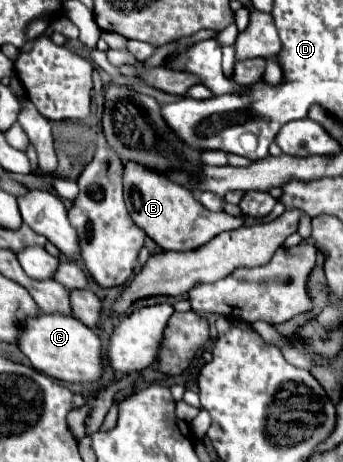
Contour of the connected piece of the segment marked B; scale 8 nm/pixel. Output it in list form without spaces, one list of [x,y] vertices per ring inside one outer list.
[[[125,163],[125,205],[137,227],[145,231],[163,251],[193,251],[209,243],[223,231],[239,229],[243,217],[233,217],[227,213],[215,213],[205,209],[199,201],[193,199],[191,191],[167,181],[165,177],[149,171],[137,163]]]

